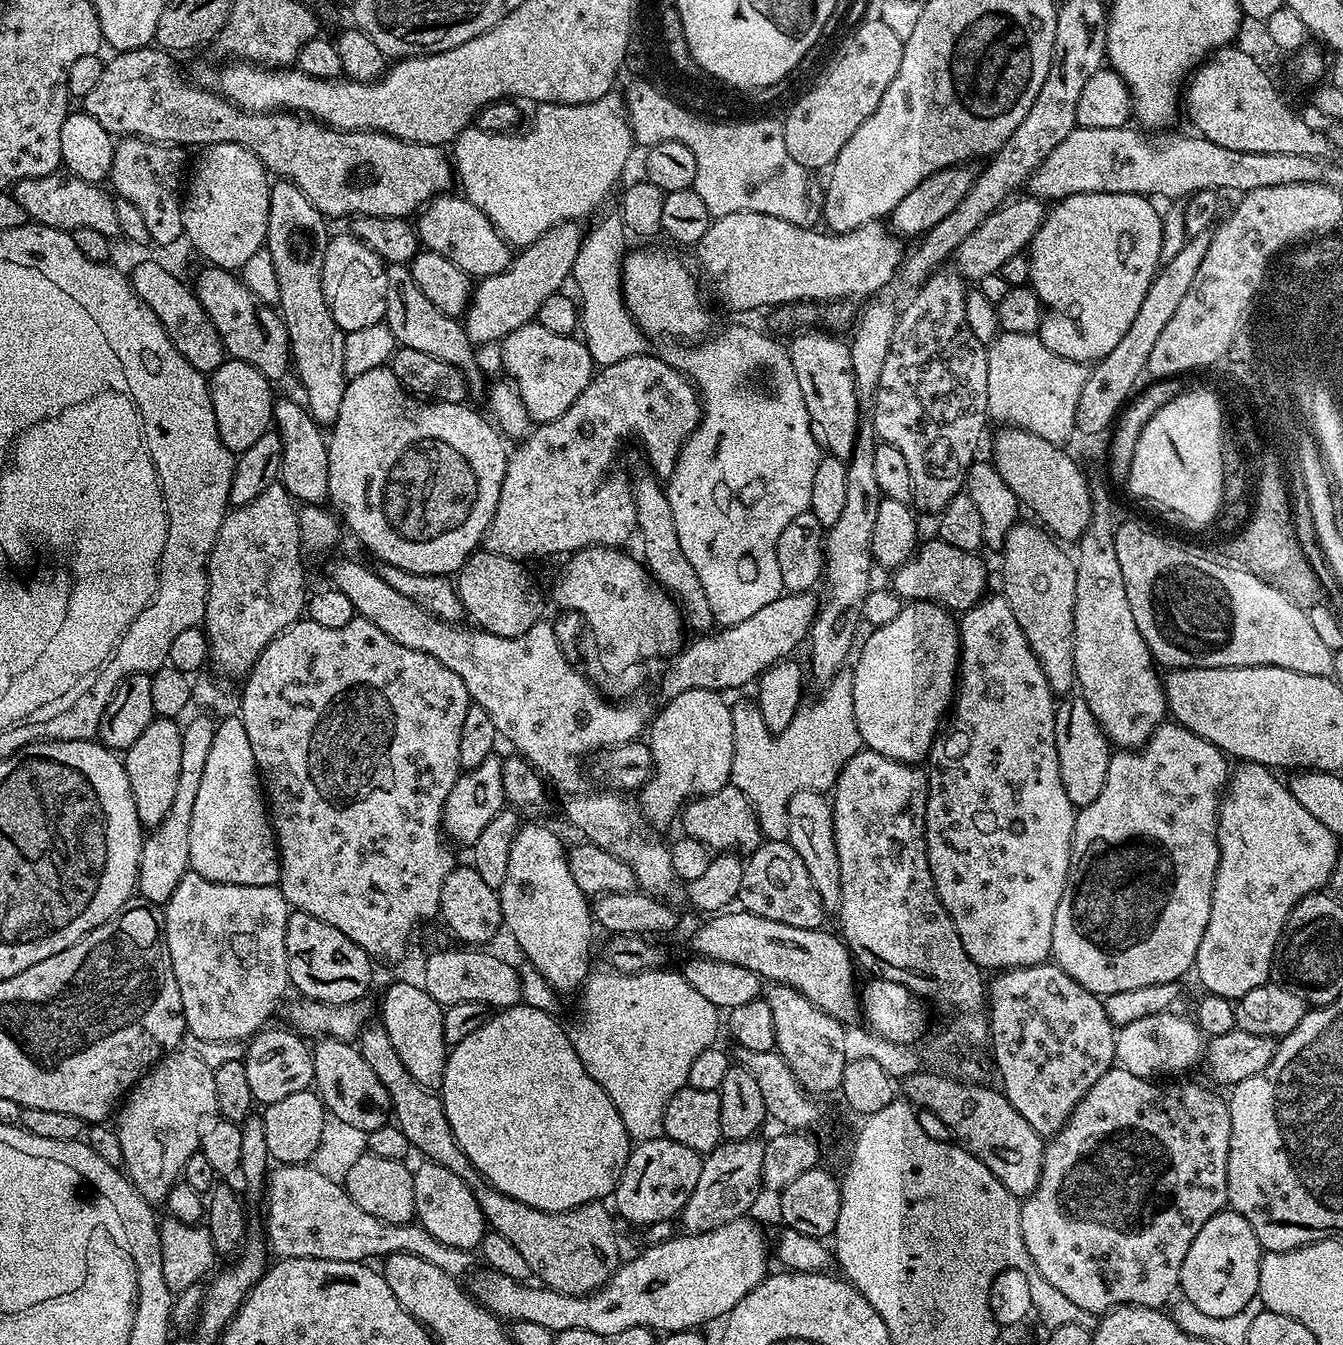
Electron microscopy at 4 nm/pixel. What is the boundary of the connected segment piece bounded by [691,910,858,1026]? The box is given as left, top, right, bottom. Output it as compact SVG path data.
M725 910L708 918L697 930L691 951L708 960L746 966L746 970L754 970L772 984L788 984L794 990L806 994L814 1006L826 1010L826 1014L841 1024L851 1026L858 1020L857 969L848 945L835 931L828 931L819 928L802 930L798 926L770 922L770 918L743 910Z

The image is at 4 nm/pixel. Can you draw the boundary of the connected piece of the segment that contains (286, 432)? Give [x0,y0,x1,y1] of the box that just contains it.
[272,399,330,505]

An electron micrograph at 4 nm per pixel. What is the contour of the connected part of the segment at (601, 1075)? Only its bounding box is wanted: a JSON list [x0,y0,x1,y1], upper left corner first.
[570,967,722,1142]

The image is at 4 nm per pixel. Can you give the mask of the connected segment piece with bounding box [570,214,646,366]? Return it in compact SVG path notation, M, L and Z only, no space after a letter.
M619 215L608 216L592 233L583 237L570 277L580 291L578 307L582 313L582 339L596 366L622 362L622 358L639 356L645 351L646 333L624 305L624 289L620 287L626 229Z

